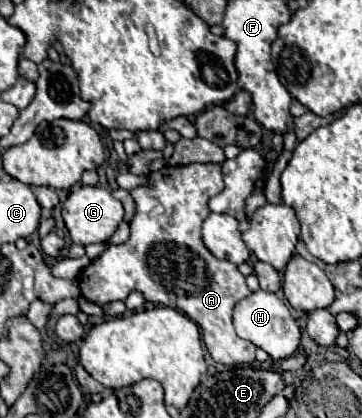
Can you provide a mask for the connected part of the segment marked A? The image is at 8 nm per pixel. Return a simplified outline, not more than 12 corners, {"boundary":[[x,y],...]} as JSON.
{"boundary":[[220,164],[134,188],[130,238],[80,274],[104,306],[140,290],[188,314],[210,356],[254,360],[232,308],[250,294],[202,242]]}

